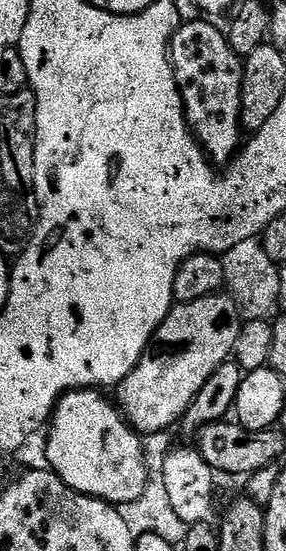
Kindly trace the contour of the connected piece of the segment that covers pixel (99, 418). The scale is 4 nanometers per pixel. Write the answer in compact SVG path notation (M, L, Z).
M91 388L72 390L59 398L48 426L50 439L46 442L46 458L50 462L47 463L54 475L77 494L86 494L90 498L98 498L111 504L129 504L144 496L146 483L152 478L146 465L144 442L138 431L127 422L121 409L102 394L105 393L101 389Z

